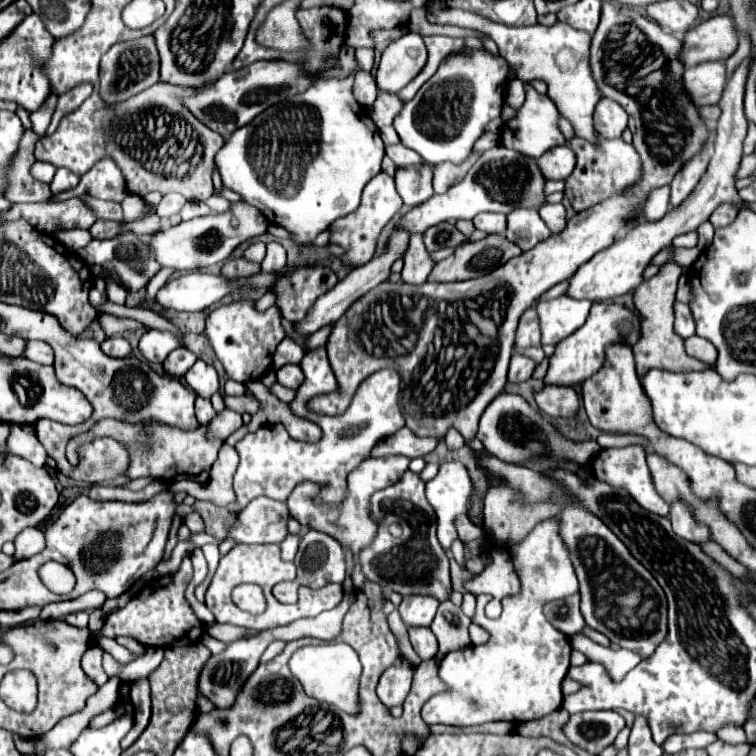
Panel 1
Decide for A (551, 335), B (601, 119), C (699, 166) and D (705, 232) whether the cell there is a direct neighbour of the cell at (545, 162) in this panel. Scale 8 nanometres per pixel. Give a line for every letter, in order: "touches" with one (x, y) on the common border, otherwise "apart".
A: apart
B: apart
C: apart
D: apart

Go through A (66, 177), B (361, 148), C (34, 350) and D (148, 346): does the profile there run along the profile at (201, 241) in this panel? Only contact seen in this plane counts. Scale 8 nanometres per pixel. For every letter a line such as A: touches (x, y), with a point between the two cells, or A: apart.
A: apart
B: touches (258, 209)
C: apart
D: apart

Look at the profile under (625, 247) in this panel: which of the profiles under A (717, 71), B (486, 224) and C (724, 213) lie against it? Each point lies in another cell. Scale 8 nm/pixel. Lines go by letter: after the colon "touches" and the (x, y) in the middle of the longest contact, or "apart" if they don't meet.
A: touches (722, 93)
B: apart
C: touches (717, 207)

